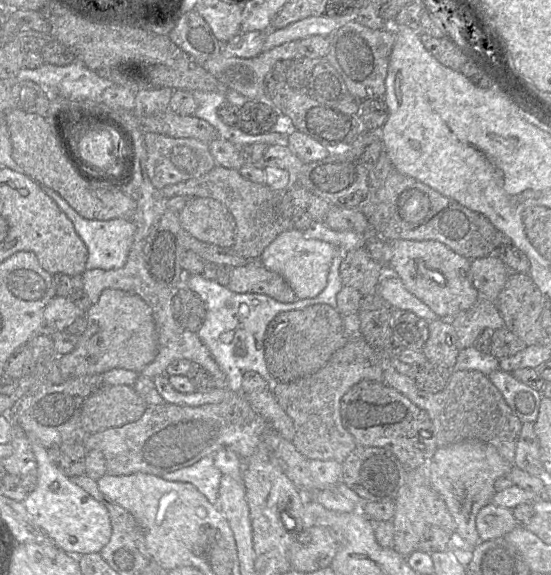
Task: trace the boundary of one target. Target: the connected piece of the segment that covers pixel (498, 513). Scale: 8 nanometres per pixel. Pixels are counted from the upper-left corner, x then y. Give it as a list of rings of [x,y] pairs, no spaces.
[[[489,503],[476,516],[476,529],[480,541],[504,537],[518,526],[511,509]]]

